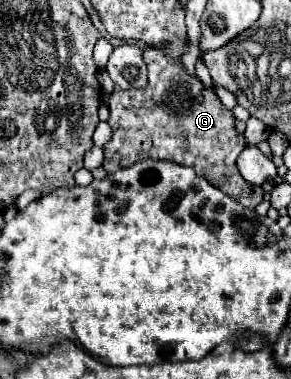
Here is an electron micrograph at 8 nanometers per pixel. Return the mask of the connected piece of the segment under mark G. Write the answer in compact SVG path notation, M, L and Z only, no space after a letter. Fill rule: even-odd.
M147 48L143 56L149 68L147 86L141 90L115 90L109 98L109 126L113 136L103 148L103 168L111 174L145 158L169 160L193 168L233 200L255 210L257 204L263 202L263 188L245 182L235 166L235 160L247 142L235 128L233 112L221 104L213 88L205 88L179 60L167 58L153 48Z

